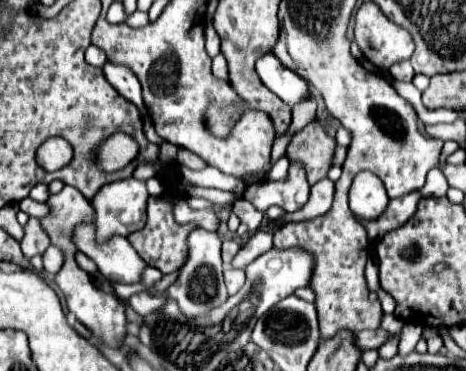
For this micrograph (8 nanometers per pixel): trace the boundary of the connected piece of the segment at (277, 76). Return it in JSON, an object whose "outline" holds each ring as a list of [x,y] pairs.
{"outline":[[[267,53],[257,61],[257,73],[263,85],[267,85],[267,89],[271,89],[279,99],[289,105],[303,103],[311,97],[309,83],[291,69],[283,67],[273,53]]]}

